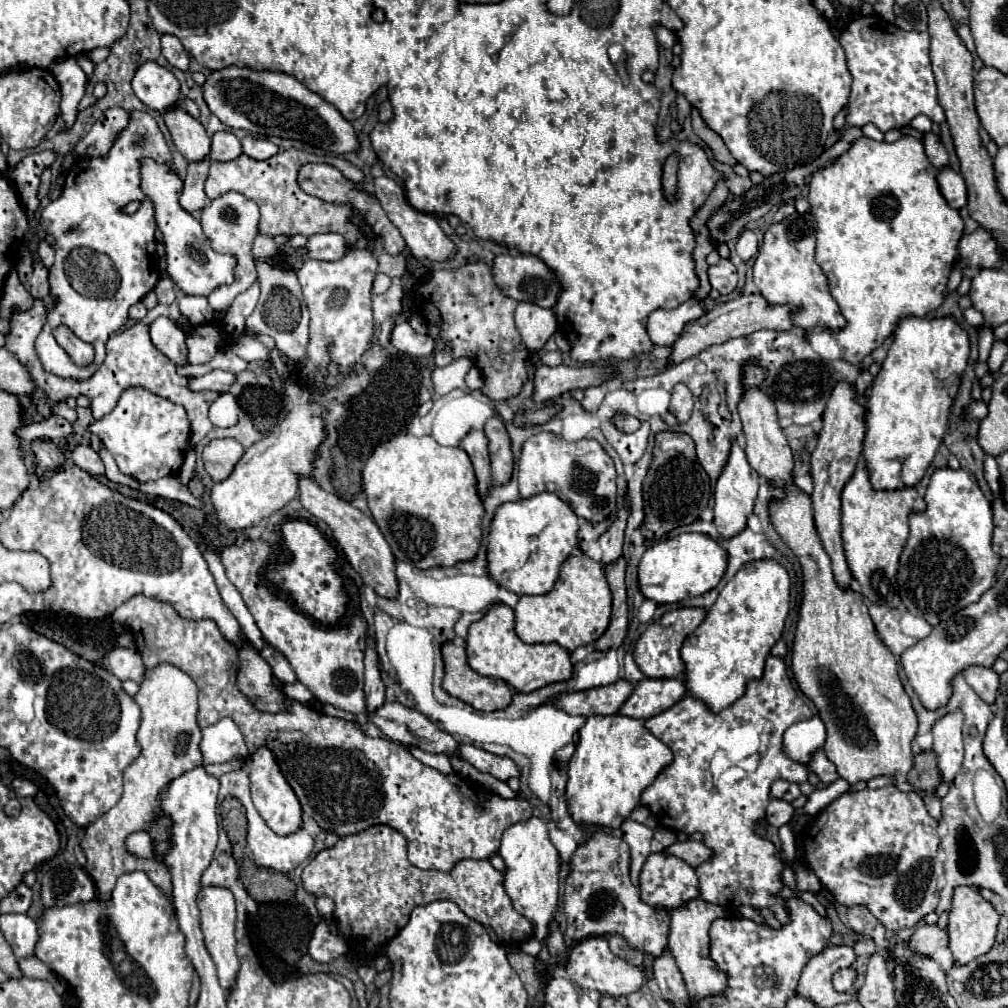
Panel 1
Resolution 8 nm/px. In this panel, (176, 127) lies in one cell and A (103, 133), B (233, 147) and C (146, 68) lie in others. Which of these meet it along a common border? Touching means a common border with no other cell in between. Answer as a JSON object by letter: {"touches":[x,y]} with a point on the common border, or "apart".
{"A":"apart","B":{"touches":[209,146]},"C":{"touches":[171,106]}}

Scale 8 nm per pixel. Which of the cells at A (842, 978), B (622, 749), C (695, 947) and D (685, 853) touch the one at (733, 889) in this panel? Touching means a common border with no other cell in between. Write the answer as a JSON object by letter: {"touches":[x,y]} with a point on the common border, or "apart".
{"A":"apart","B":{"touches":[665,766]},"C":{"touches":[714,904]},"D":{"touches":[712,855]}}

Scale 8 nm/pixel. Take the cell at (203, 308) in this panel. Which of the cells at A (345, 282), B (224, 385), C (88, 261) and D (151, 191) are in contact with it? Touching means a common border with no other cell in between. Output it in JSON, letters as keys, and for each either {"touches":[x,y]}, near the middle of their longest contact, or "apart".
{"A":"apart","B":"apart","C":"apart","D":{"touches":[195,294]}}

